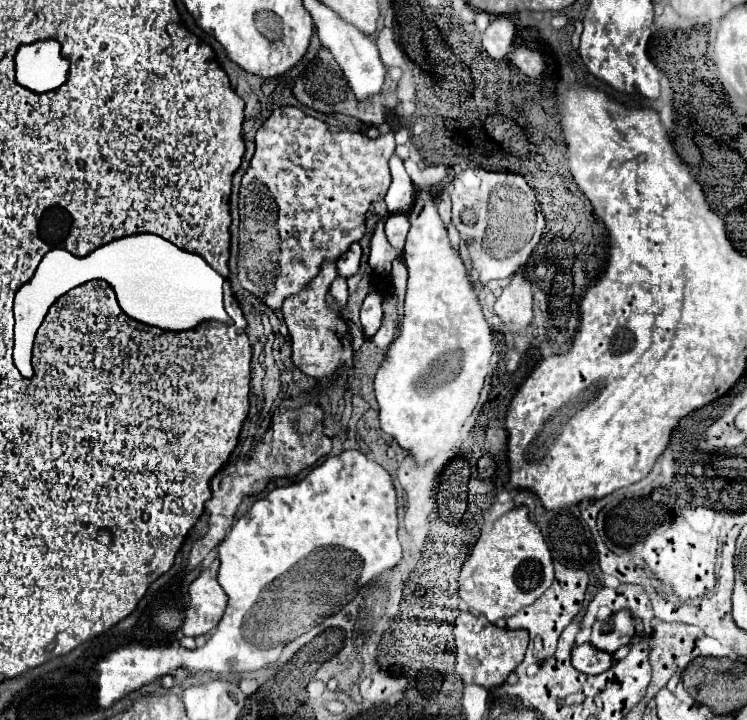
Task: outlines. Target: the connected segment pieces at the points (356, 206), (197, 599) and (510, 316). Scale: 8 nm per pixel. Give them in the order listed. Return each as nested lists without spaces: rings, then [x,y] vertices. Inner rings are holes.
[[[284,106],[278,108],[270,114],[270,118],[258,128],[256,132],[256,152],[252,156],[250,168],[242,178],[242,186],[240,186],[240,254],[238,254],[238,280],[242,284],[242,288],[246,288],[250,294],[254,294],[256,298],[260,298],[264,304],[268,304],[272,310],[280,310],[284,298],[288,294],[300,292],[304,290],[304,286],[320,272],[320,264],[324,260],[338,260],[352,242],[358,242],[364,236],[364,220],[366,220],[366,210],[370,208],[372,202],[382,200],[388,192],[390,186],[390,168],[388,168],[388,158],[394,154],[394,130],[390,130],[388,134],[372,140],[368,136],[364,136],[362,132],[332,132],[326,128],[326,124],[318,118],[312,118],[308,114],[304,114],[300,108],[292,108],[292,106]]]
[[[214,560],[208,568],[200,572],[200,576],[190,584],[190,606],[186,610],[186,620],[182,624],[184,636],[202,636],[208,634],[222,618],[226,610],[226,594],[220,588],[216,574],[218,574],[218,560]]]
[[[514,274],[494,304],[494,312],[510,330],[524,330],[532,320],[532,284],[524,274]]]

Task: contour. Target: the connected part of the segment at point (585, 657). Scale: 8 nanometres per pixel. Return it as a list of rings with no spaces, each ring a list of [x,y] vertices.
[[[586,642],[586,644],[574,646],[572,666],[584,674],[602,674],[612,666],[612,656],[608,652],[596,650]]]

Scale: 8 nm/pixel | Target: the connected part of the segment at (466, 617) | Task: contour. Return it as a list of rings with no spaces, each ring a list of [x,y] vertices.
[[[460,612],[454,624],[456,636],[456,672],[460,674],[464,684],[478,684],[486,690],[502,686],[510,672],[522,662],[526,646],[528,646],[528,632],[526,630],[508,630],[498,628],[484,620],[484,616],[472,616],[470,612]]]

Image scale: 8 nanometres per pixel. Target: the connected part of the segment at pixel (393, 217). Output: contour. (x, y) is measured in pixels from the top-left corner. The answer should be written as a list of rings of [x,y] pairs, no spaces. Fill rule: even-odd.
[[[390,214],[386,224],[384,224],[384,232],[386,232],[388,242],[398,252],[402,252],[404,250],[404,240],[406,240],[406,234],[408,234],[408,216],[406,214]]]

